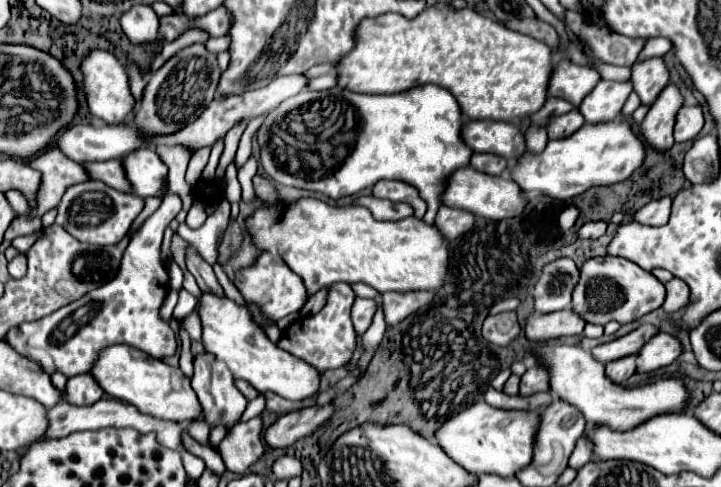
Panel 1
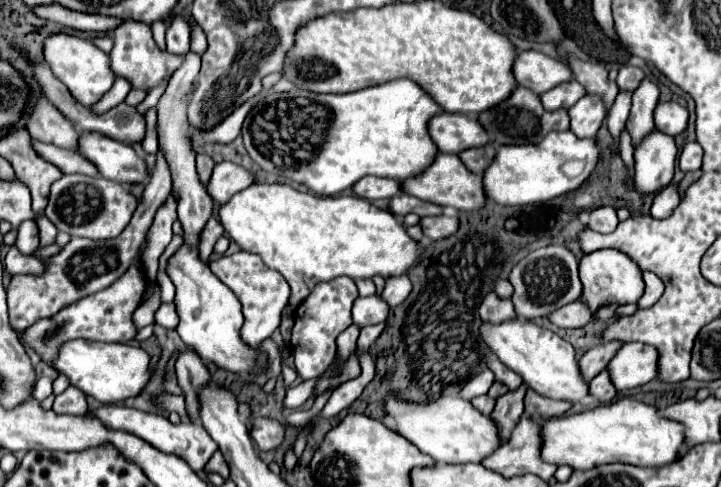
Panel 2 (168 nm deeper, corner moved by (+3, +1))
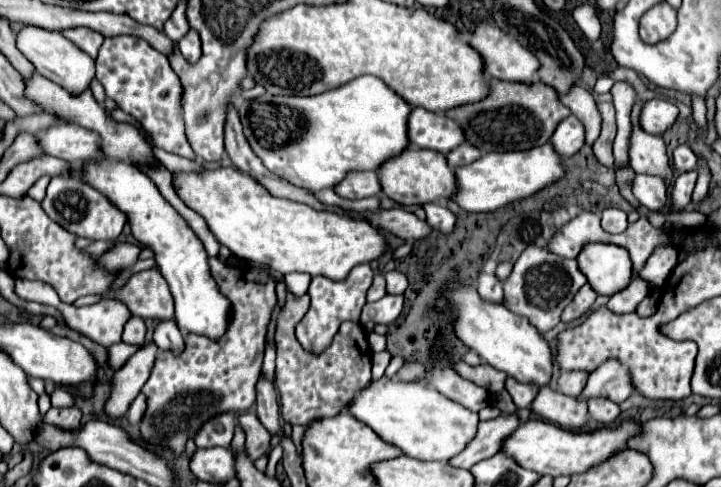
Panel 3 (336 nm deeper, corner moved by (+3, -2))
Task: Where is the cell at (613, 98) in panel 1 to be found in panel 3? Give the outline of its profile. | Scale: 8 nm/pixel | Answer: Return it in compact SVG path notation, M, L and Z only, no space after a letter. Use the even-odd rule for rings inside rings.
M568 115L554 131L552 139L554 147L564 155L564 157L572 157L576 151L580 151L584 147L586 141L586 131L584 125L576 119L576 115Z

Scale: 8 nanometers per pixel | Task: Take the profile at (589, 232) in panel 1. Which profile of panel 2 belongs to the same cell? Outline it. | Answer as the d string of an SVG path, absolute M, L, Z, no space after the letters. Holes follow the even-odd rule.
M612 206L596 208L588 222L588 228L596 230L596 232L614 232L616 226L618 226L618 216L616 216L616 208L612 208Z

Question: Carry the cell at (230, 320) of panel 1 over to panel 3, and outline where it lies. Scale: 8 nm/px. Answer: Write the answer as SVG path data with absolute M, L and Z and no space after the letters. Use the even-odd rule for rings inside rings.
M104 159L98 163L88 163L86 175L74 173L72 177L84 179L92 187L108 195L112 203L128 215L134 237L156 253L154 261L158 265L158 271L168 281L170 293L174 297L174 319L178 327L184 329L186 333L204 335L208 339L220 339L220 335L224 335L228 329L230 301L224 295L220 295L216 281L210 275L208 255L202 241L194 235L194 231L186 225L186 221L172 209L172 205L160 195L160 191L148 179L148 175L144 175L132 163Z

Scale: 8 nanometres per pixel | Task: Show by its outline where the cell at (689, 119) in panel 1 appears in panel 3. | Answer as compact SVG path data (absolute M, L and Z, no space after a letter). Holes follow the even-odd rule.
M652 99L646 101L642 107L640 125L644 127L644 131L652 135L664 135L676 121L678 121L678 107L668 101Z

